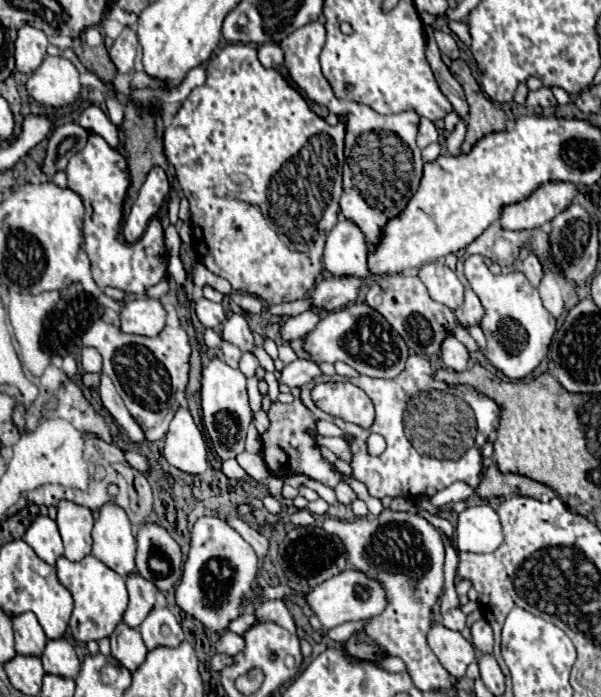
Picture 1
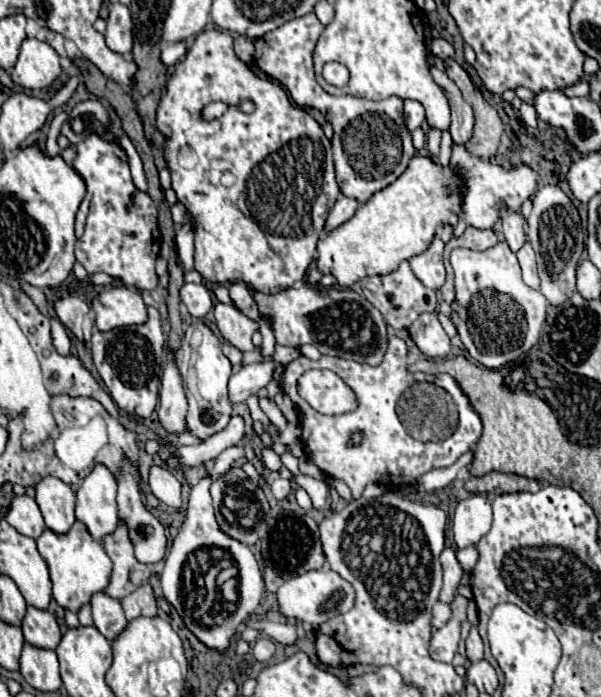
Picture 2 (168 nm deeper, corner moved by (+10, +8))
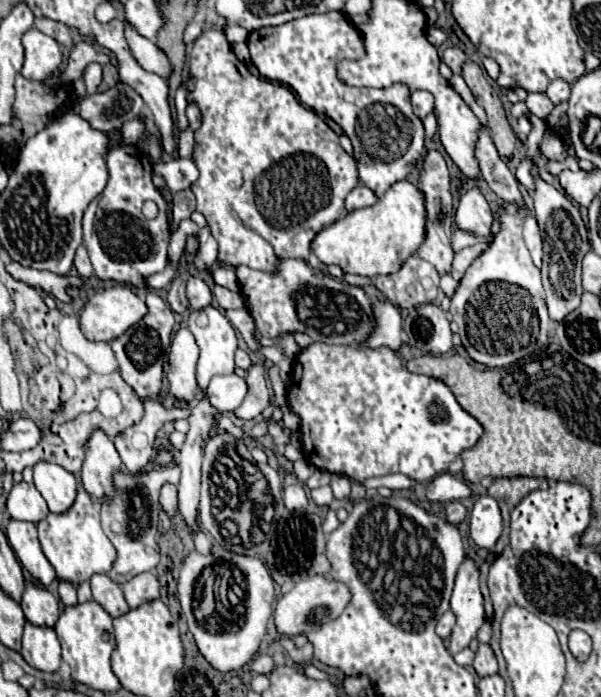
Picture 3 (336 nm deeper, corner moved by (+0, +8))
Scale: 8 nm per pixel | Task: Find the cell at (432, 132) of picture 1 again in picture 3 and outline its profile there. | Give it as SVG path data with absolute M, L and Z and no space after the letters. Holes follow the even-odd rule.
M424 90L412 92L412 108L414 108L414 114L424 120L430 112L434 112L434 96Z

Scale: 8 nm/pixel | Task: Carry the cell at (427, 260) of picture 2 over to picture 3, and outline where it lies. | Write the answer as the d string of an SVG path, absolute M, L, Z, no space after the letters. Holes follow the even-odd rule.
M430 150L424 156L424 168L420 172L418 180L420 190L424 192L426 198L426 212L428 212L428 236L424 244L420 246L418 256L426 262L430 262L440 276L452 272L452 258L454 258L454 248L452 248L452 216L454 216L454 196L452 196L452 184L450 184L450 174L446 168L446 162L440 152Z

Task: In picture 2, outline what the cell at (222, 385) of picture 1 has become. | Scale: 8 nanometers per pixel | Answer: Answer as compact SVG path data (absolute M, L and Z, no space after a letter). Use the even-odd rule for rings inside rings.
M192 322L186 328L182 344L176 350L176 360L178 360L178 370L182 374L182 382L188 398L186 430L192 436L204 440L214 432L222 430L232 416L232 404L228 400L228 388L226 388L232 372L232 364L222 354L218 336L204 322Z

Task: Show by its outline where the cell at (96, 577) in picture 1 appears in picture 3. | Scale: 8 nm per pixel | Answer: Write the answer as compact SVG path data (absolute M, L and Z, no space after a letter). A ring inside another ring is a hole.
M82 486L76 504L68 512L60 516L48 514L38 524L38 536L46 558L56 570L58 580L70 582L74 588L78 588L78 584L82 582L88 582L94 574L108 574L116 560L116 548L112 546L112 542L100 526L100 508L96 508L96 504L88 500L88 494Z

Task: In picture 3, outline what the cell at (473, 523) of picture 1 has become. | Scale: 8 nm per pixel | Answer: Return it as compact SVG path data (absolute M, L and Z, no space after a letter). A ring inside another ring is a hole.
M480 496L474 502L470 514L470 538L480 546L490 550L502 534L502 516L496 500L492 496Z

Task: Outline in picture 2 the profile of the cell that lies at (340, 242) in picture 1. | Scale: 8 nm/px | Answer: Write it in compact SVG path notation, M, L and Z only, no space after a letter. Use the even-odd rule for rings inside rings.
M340 194L336 204L334 204L334 208L330 210L328 220L326 220L326 230L334 230L336 226L340 226L346 220L350 220L354 216L356 208L358 208L358 202L354 198L348 198L348 196Z

